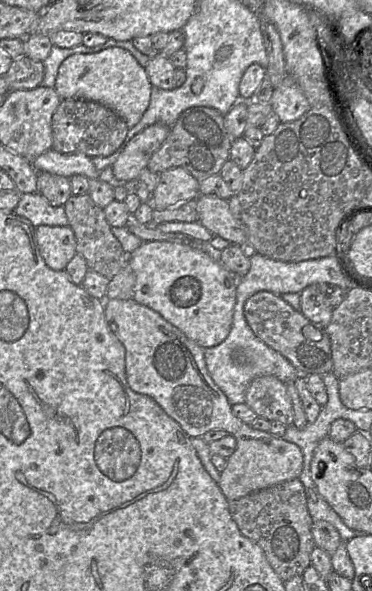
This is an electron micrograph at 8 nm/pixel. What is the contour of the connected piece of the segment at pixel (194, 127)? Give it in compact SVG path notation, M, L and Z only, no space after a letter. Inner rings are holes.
M191 107L182 112L175 123L170 127L168 136L160 148L155 151L150 158L147 169L160 174L171 168L182 167L200 181L220 173L224 163L230 159L230 149L231 138L224 125L224 115L211 107Z

